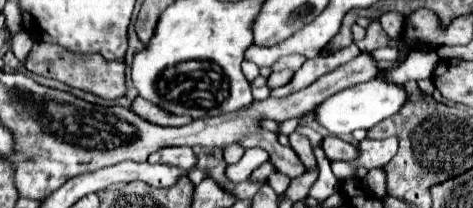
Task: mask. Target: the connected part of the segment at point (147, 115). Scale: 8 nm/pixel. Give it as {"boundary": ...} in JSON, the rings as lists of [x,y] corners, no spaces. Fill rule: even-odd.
{"boundary":[[[142,96],[134,98],[130,110],[134,110],[140,118],[144,118],[144,120],[148,120],[152,124],[158,124],[158,126],[182,126],[182,124],[190,122],[188,116],[174,116],[174,114],[170,114],[170,112],[158,108],[158,106],[154,106],[152,102],[144,100]]]}

